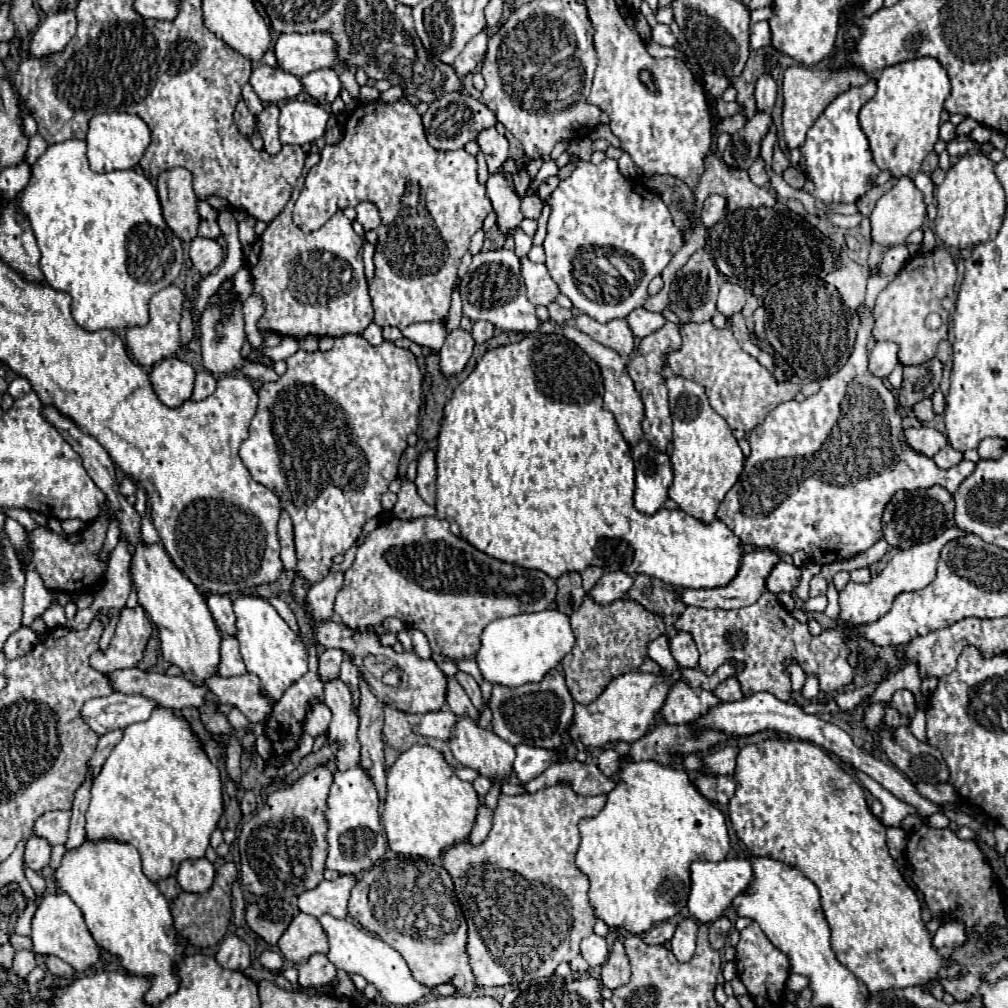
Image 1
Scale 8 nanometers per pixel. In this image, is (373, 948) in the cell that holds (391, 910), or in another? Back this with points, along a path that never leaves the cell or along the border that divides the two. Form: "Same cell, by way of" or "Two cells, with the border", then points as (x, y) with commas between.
Two cells, with the border (378, 938), (381, 938), (387, 945), (390, 945), (401, 954), (401, 957), (405, 959), (409, 966), (410, 974), (419, 983), (433, 989)

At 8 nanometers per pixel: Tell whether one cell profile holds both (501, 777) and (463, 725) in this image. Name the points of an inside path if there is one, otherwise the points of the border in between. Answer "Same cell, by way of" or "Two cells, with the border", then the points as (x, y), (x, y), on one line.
Same cell, by way of (493, 761)

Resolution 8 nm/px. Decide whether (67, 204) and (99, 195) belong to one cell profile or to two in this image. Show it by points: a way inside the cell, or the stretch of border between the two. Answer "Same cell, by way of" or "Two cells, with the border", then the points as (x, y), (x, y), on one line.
Same cell, by way of (99, 204)

